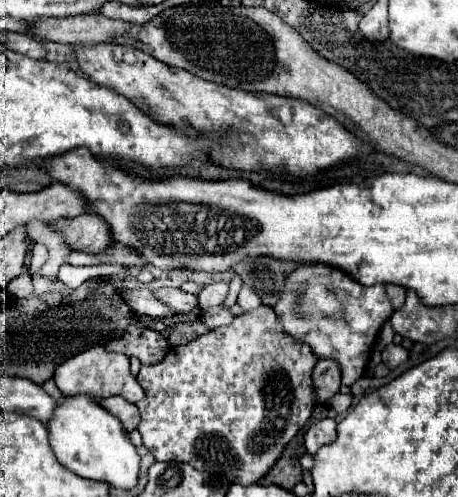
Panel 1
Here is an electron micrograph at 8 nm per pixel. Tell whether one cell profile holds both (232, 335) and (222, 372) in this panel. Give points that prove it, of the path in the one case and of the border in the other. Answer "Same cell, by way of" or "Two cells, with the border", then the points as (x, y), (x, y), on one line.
Same cell, by way of (228, 356)

